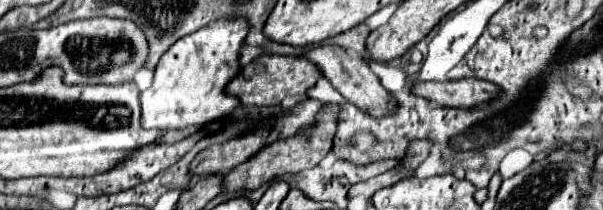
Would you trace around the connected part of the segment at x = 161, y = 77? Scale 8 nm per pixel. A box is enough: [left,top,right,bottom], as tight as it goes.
[139,19,247,131]

